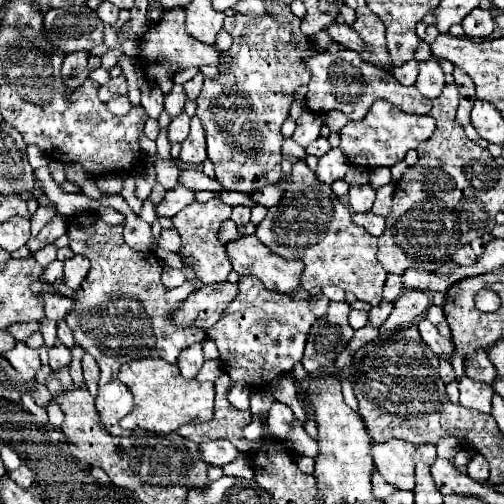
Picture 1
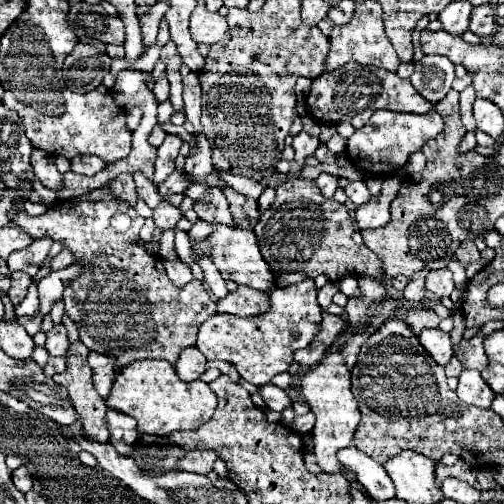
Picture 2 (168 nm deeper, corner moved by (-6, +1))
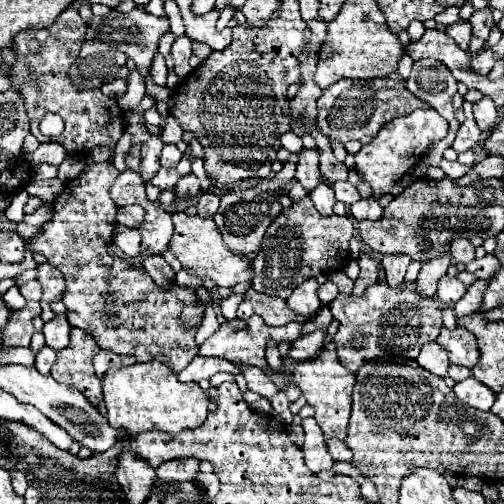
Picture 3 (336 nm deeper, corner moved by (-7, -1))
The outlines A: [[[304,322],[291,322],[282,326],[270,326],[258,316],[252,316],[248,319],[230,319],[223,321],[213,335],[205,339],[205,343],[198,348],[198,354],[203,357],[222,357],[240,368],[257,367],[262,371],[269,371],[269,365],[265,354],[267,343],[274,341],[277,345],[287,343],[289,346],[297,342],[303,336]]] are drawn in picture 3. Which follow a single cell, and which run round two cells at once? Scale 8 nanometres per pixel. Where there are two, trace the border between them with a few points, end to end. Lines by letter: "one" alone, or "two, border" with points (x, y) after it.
A: one

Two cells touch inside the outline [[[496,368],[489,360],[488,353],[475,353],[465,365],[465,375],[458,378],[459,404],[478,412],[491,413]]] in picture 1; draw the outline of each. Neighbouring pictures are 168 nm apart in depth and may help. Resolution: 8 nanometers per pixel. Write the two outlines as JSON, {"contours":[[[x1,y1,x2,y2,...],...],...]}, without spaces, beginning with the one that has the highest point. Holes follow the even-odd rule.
{"contours":[[[475,353,465,365,465,376,484,382,484,385,493,385,496,381,496,368,492,361,489,360,488,353]],[[468,376,458,378,459,381,459,404,478,412,491,413,492,397,495,390,493,385,484,385,484,382,477,382]]]}

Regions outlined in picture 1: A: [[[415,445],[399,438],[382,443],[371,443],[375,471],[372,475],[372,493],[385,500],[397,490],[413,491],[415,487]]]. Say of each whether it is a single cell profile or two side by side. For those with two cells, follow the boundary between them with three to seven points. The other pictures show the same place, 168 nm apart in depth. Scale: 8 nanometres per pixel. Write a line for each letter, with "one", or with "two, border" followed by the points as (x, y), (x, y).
A: two, border (375, 471), (386, 481), (399, 488)

